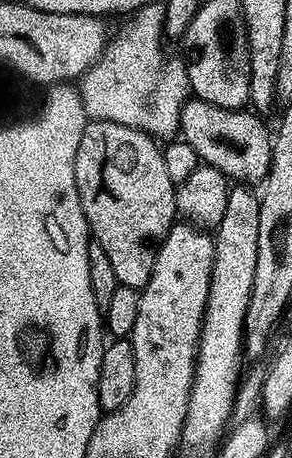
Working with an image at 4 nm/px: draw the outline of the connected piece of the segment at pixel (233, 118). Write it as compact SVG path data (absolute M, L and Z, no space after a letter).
M195 97L189 98L180 114L179 138L198 153L201 164L218 169L230 181L240 185L260 185L268 177L268 170L272 164L273 132L260 119L261 116L252 109L231 111L222 109L222 105L210 105L210 101L202 101Z

